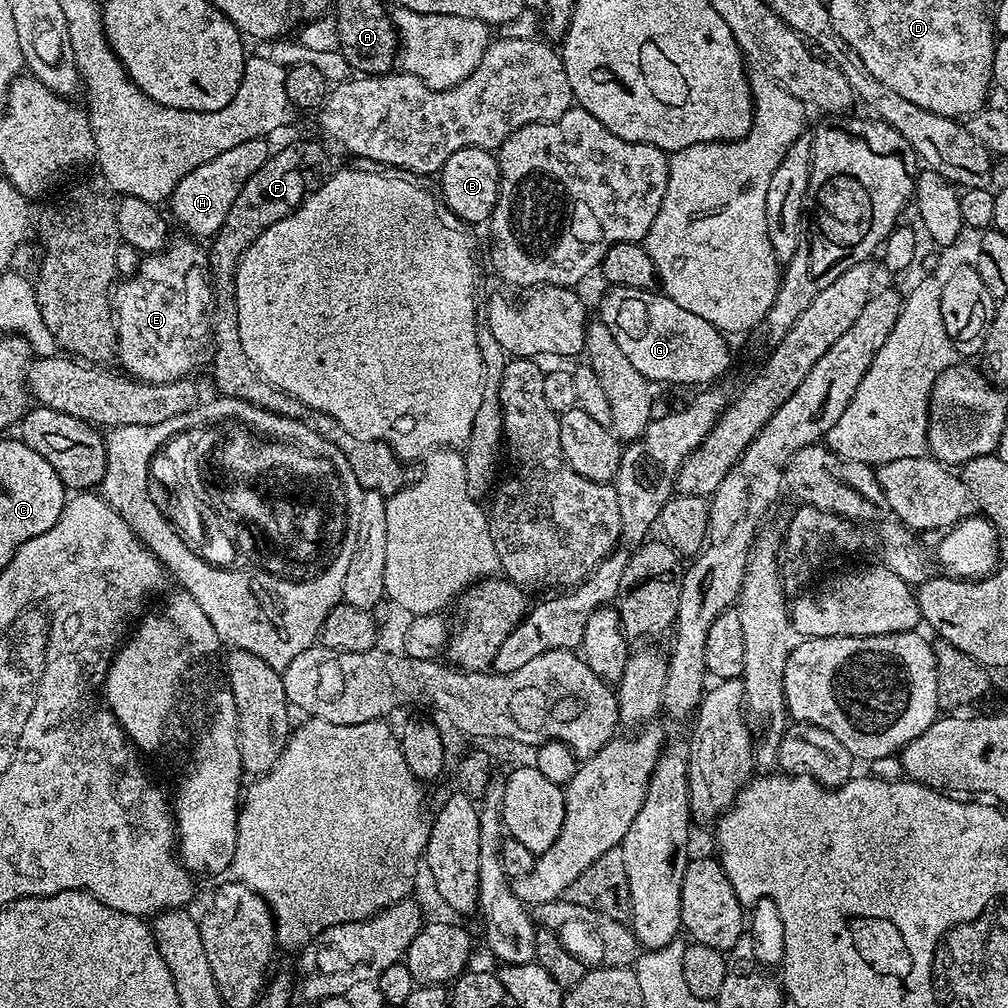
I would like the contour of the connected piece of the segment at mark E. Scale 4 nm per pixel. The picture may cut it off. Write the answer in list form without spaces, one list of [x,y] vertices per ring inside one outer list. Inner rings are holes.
[[[192,238],[186,240],[173,239],[161,252],[154,252],[143,257],[140,269],[133,274],[129,280],[121,279],[115,285],[114,291],[110,297],[112,301],[112,310],[116,318],[116,354],[115,359],[120,360],[120,364],[125,373],[134,380],[140,380],[143,384],[169,384],[175,380],[183,380],[193,375],[192,371],[196,368],[196,355],[204,348],[204,343],[208,340],[208,327],[212,324],[212,288],[208,285],[210,281],[210,269],[208,267],[208,258],[205,249],[199,248],[197,241]]]

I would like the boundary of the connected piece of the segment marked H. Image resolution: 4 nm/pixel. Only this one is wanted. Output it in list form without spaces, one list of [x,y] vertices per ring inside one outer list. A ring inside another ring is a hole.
[[[258,138],[234,146],[233,149],[218,154],[218,157],[212,158],[210,162],[203,163],[186,173],[177,182],[175,190],[168,199],[168,206],[175,220],[189,231],[187,233],[191,237],[206,240],[215,236],[226,220],[226,216],[230,214],[230,208],[234,206],[234,201],[238,198],[242,186],[268,160],[270,147],[268,148],[267,144],[265,139]]]

